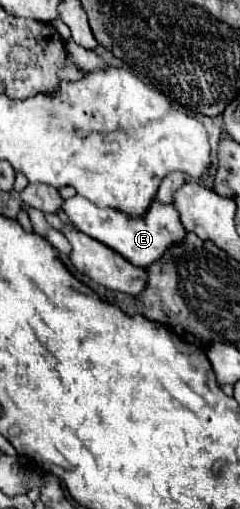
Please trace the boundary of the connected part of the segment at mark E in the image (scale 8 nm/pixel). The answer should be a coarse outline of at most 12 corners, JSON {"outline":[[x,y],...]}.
{"outline":[[80,194],[62,208],[80,232],[148,268],[186,234],[176,206],[140,218]]}

